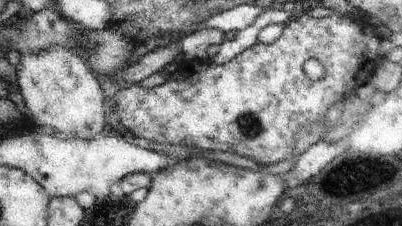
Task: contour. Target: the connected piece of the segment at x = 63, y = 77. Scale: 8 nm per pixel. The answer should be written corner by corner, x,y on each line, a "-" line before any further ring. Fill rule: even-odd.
57,47
33,56
23,54
18,69
16,73
27,108
27,119
39,126
39,130
51,127
61,135
81,140
104,134
107,125
103,109
105,96
98,82
99,77
93,73
86,58

